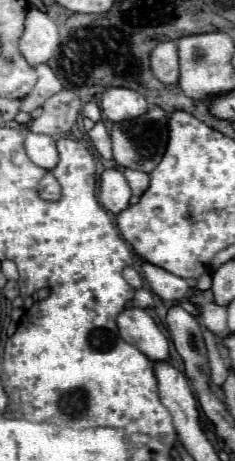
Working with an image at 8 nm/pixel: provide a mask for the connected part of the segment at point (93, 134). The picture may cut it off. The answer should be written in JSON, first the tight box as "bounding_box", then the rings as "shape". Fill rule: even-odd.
{"bounding_box":[88,122,112,160],"shape":[[[96,122],[96,126],[88,132],[94,148],[100,152],[102,158],[110,160],[112,158],[112,142],[110,142],[110,132],[106,130],[106,126],[102,122]]]}

